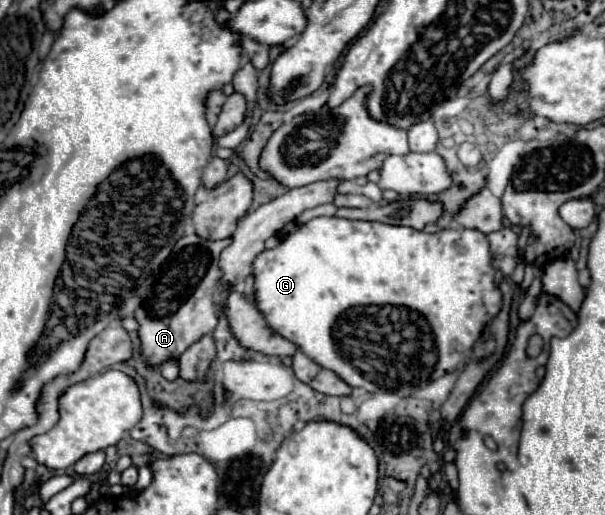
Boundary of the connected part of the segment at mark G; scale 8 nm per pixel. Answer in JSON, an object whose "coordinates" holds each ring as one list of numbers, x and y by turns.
{"coordinates":[[315,217,297,227,297,231,289,233,277,247,259,253,259,257,255,257,253,261,253,277,255,305,259,313,263,313,265,323,273,333,279,333,283,339,295,343,299,349,303,349,303,353,307,353,307,357,311,357,311,361,315,361,323,369,331,369,337,377,343,377,347,385,361,387,369,393,393,393,399,397,409,397,423,389,427,383,443,377,445,373,451,373,459,365,463,353,475,345,477,337,483,331,483,325,491,321,491,317,495,317,501,307,501,291,493,283,495,269,491,267,487,237,473,229,447,229,429,235,411,227,395,227,371,221,349,221,341,217]]}

